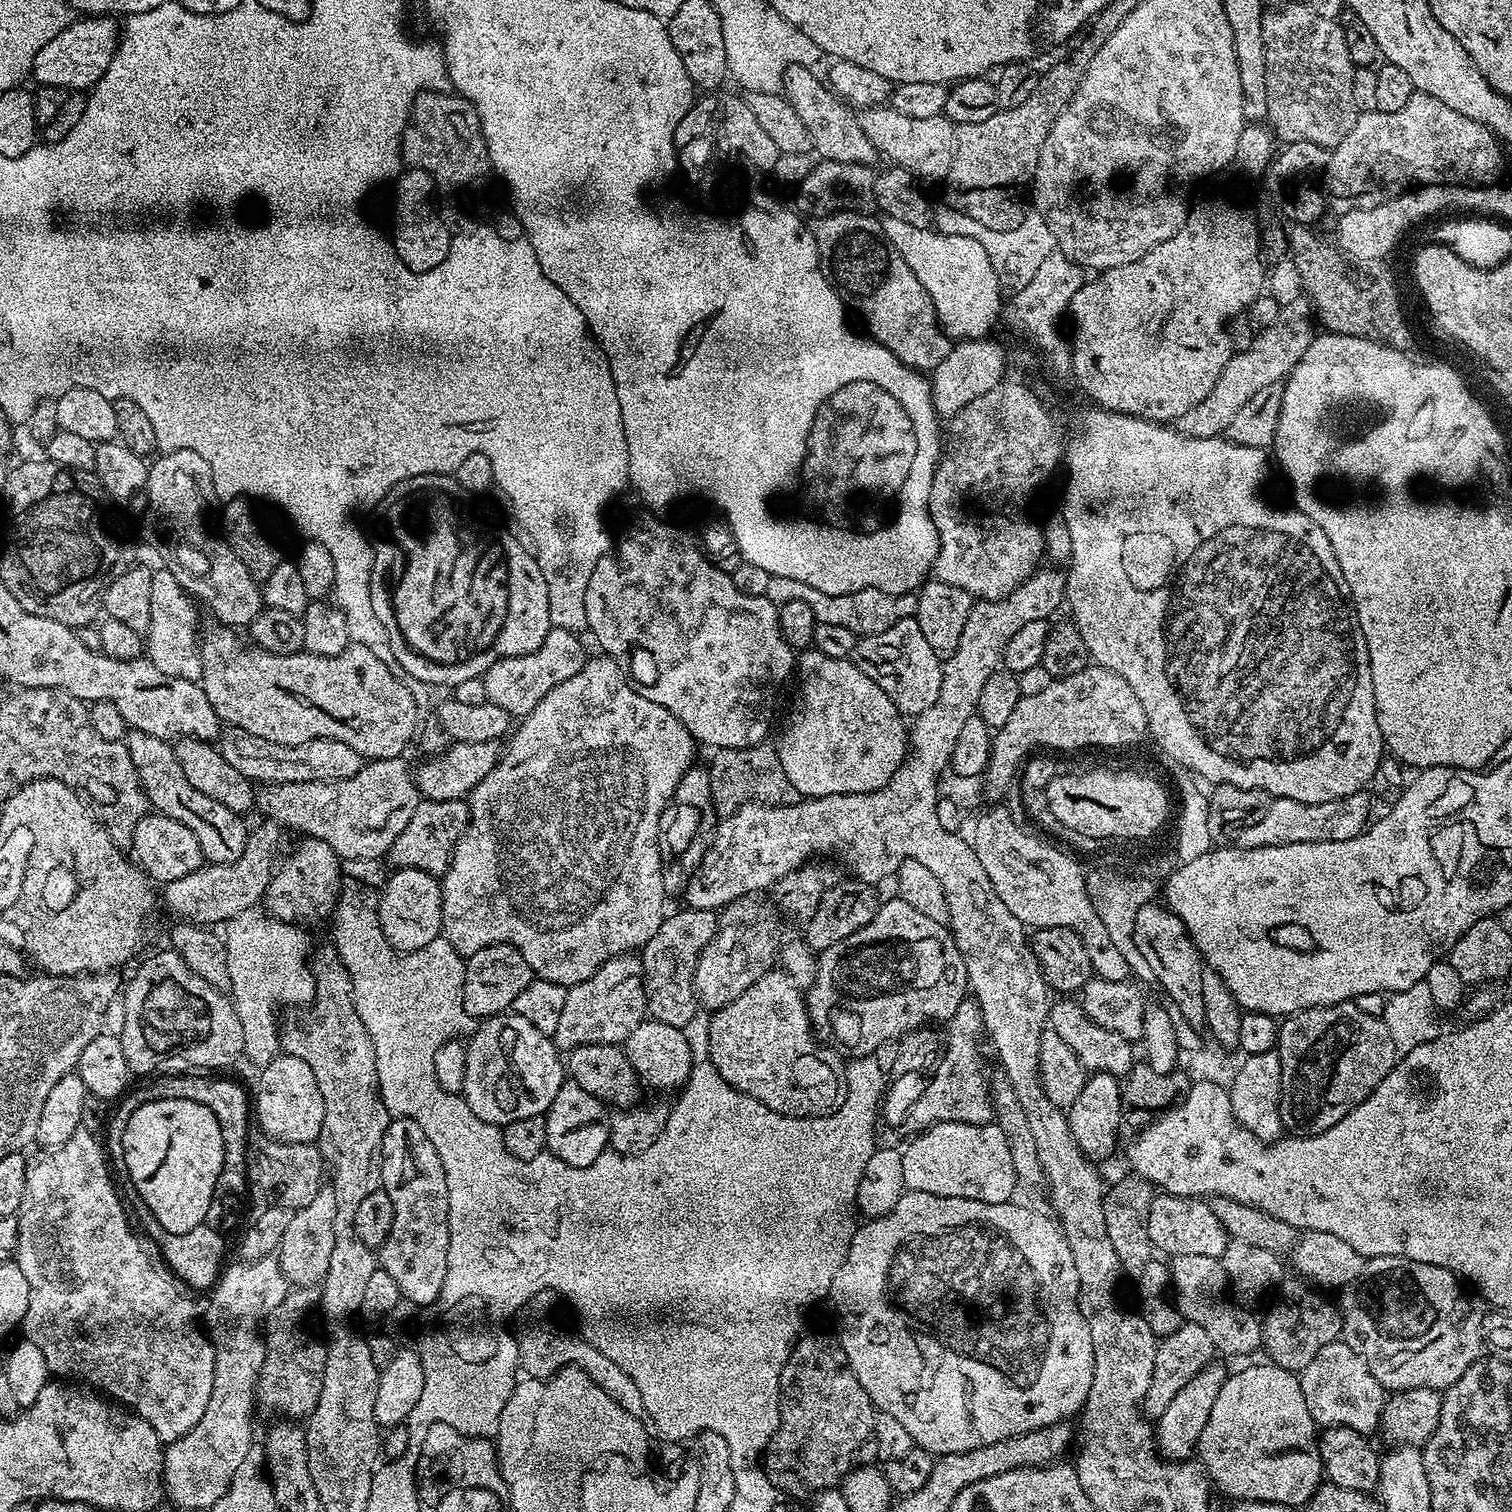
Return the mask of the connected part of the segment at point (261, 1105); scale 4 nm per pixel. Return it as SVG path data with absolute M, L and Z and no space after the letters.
M280 1054L259 1069L260 1085L254 1088L254 1120L273 1141L282 1144L310 1144L319 1141L324 1121L322 1090L314 1082L314 1070L300 1058Z

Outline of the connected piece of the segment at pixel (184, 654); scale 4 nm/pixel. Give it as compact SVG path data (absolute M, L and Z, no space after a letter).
M153 571L150 582L150 626L146 633L146 656L162 674L170 674L170 678L186 678L199 681L203 677L202 658L200 657L200 637L196 628L196 610L193 599L184 593L180 580L172 572Z

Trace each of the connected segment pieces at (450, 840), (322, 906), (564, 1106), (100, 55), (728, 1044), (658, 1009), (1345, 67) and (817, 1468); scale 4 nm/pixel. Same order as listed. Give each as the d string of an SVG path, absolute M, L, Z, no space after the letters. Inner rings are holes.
M421 799L414 818L388 851L387 859L392 860L393 869L417 868L426 870L430 875L440 878L450 866L456 844L467 832L470 823L468 805L464 800L425 800Z
M311 838L299 842L301 844L293 850L292 856L285 855L279 861L262 904L267 915L275 920L281 920L284 924L309 926L327 916L329 919L336 911L342 895L341 859L326 842Z
M565 1079L563 1086L554 1094L554 1102L544 1116L546 1122L547 1151L558 1157L566 1166L586 1167L609 1151L610 1145L610 1108L603 1100L594 1098L594 1094L582 1090L578 1082Z
M84 16L78 19L68 23L33 58L30 74L37 85L62 88L66 92L86 92L105 76L122 35L119 23L116 24L110 16Z
M784 971L765 973L745 994L726 1007L713 1011L710 1018L706 1055L726 1082L738 1091L747 1092L770 1110L797 1117L830 1115L846 1101L845 1057L837 1049L825 1046L814 1035L805 993Z
M682 908L674 915L667 915L658 934L641 949L644 988L651 1019L675 1028L687 1027L693 1020L700 1004L695 984L697 962L716 935L718 921L715 916L711 909Z
M1296 2L1280 10L1267 11L1262 34L1266 53L1266 120L1273 135L1283 145L1313 142L1329 150L1336 148L1350 134L1359 116L1353 96L1356 67L1347 49L1343 25L1337 19L1322 16L1302 2Z
M804 1334L800 1337L800 1339L796 1342L796 1344L792 1348L792 1352L789 1355L789 1360L785 1364L785 1368L782 1370L781 1378L780 1378L780 1425L777 1428L777 1432L770 1438L769 1444L767 1448L762 1453L762 1465L765 1474L768 1476L770 1482L776 1487L777 1493L786 1495L785 1497L794 1498L790 1496L808 1496L808 1498L815 1497L817 1492L826 1491L827 1488L835 1488L839 1485L840 1481L843 1480L844 1475L846 1473L852 1471L854 1467L854 1461L856 1459L856 1451L858 1450L858 1446L862 1446L862 1442L866 1442L867 1440L873 1439L872 1431L874 1430L874 1422L876 1421L877 1407L872 1403L872 1399L870 1398L870 1394L866 1394L866 1390L862 1390L862 1382L858 1382L858 1378L854 1374L854 1370L850 1366L850 1362L846 1358L846 1354L844 1353L844 1347L840 1345L839 1339L835 1335L832 1336L809 1336L809 1334Z

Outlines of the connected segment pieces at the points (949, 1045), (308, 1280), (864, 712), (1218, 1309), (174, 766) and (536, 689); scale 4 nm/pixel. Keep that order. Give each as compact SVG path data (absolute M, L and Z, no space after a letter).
M966 996L956 1012L946 1022L941 1059L934 1078L924 1086L924 1091L911 1101L908 1120L916 1130L927 1130L934 1124L958 1122L959 1124L991 1124L992 1093L990 1080L984 1077L984 1064L980 1058L980 1040L984 1038L984 1019L981 1006L975 997Z
M331 1187L321 1188L318 1198L310 1206L295 1209L290 1227L278 1249L280 1269L292 1286L316 1286L323 1281L330 1266L330 1250L334 1250L336 1229L336 1199Z
M804 650L798 656L798 676L800 672L800 712L796 712L788 720L784 733L780 736L780 744L775 745L778 758L782 762L782 770L786 770L786 778L790 778L790 786L798 790L801 797L815 798L817 796L829 796L830 794L862 794L873 792L882 786L886 786L894 778L894 774L904 764L904 758L910 751L910 732L906 727L905 717L890 702L890 698L858 666L852 663L851 659L839 660L838 658L826 658L826 654L815 650Z
M1178 1254L1171 1257L1171 1289L1176 1309L1187 1323L1202 1326L1210 1337L1213 1349L1228 1356L1248 1356L1262 1348L1262 1324L1255 1311L1236 1303L1230 1295L1228 1275L1220 1257L1205 1258L1202 1254Z
M132 730L126 737L126 747L130 750L130 758L134 758L140 785L148 796L149 805L159 815L174 818L194 830L194 838L198 838L209 865L230 864L242 858L250 831L249 825L244 825L245 817L214 802L214 798L206 798L206 794L198 794L198 790L186 782L186 774L182 774L182 766L178 766L178 758L169 741Z
M552 628L546 634L546 642L537 652L522 654L514 658L502 658L494 662L482 677L486 686L488 703L502 706L508 715L513 718L523 718L534 710L550 690L562 686L568 678L574 678L584 666L586 653L581 637L570 630Z

